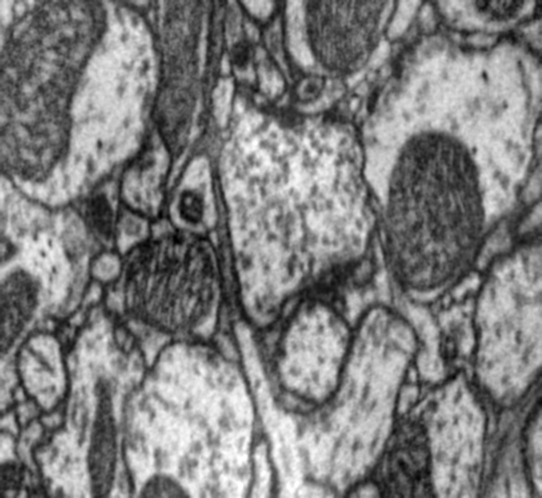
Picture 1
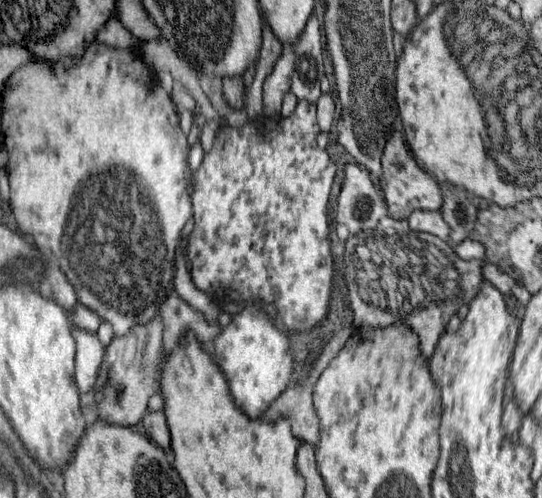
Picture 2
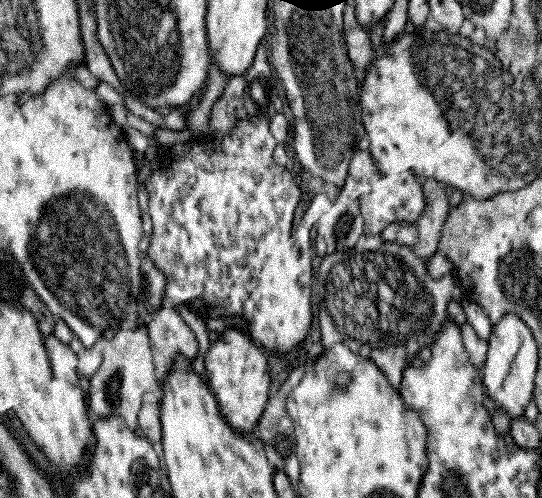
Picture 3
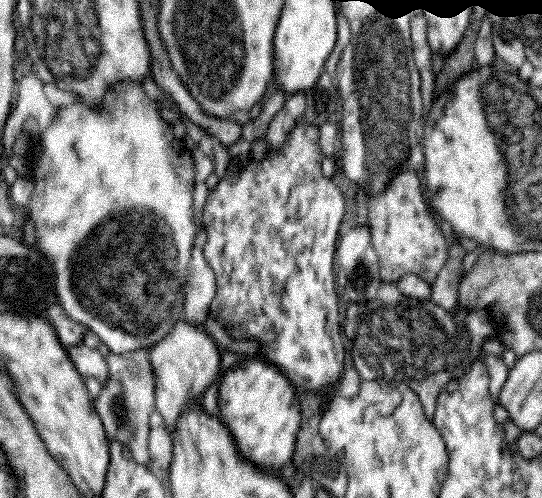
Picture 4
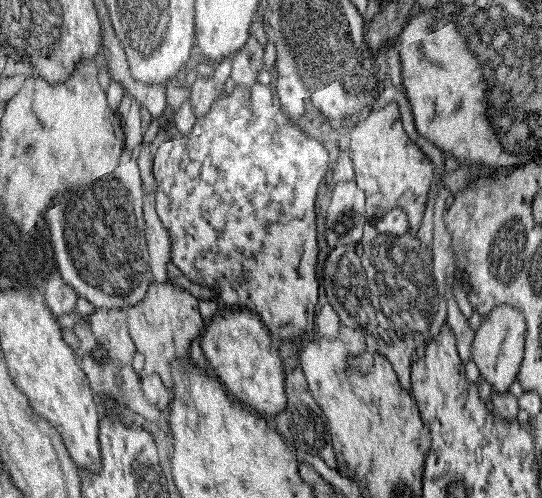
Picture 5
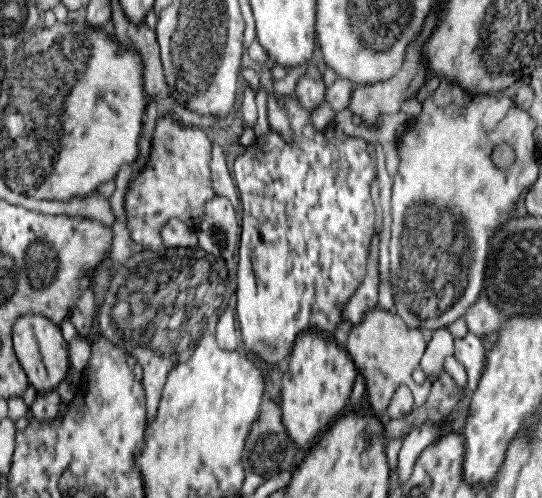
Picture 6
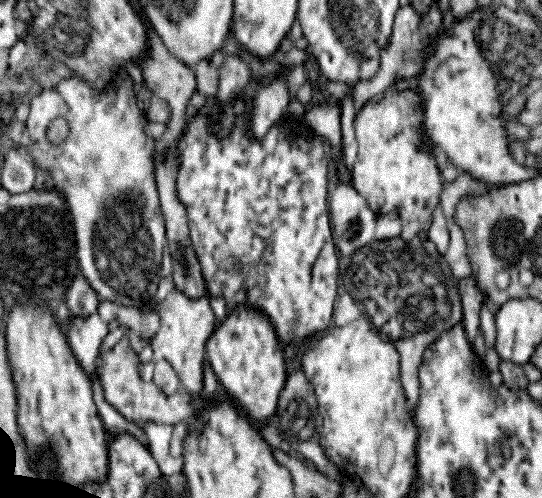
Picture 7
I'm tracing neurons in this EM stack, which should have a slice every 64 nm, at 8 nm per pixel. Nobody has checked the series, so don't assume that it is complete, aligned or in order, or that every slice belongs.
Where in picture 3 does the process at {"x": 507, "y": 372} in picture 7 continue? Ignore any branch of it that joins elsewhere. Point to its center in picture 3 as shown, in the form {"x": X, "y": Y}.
{"x": 526, "y": 435}

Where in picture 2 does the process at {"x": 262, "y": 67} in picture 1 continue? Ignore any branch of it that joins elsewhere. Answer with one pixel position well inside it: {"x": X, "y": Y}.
{"x": 275, "y": 88}

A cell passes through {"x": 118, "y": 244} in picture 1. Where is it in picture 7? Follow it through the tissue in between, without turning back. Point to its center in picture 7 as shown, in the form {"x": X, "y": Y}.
{"x": 390, "y": 226}

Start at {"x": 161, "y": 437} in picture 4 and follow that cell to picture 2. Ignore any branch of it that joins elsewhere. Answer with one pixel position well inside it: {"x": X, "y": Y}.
{"x": 156, "y": 428}

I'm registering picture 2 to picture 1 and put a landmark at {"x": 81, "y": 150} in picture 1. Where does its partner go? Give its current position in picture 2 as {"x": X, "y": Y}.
{"x": 476, "y": 164}

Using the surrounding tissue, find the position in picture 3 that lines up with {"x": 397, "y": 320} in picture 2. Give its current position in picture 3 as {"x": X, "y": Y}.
{"x": 361, "y": 350}

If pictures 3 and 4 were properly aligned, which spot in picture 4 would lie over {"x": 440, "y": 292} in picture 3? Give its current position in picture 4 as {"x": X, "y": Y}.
{"x": 476, "y": 330}

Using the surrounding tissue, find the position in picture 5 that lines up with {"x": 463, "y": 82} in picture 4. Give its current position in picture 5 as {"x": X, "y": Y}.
{"x": 408, "y": 20}

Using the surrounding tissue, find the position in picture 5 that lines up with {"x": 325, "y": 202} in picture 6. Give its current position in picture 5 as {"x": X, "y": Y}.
{"x": 198, "y": 190}

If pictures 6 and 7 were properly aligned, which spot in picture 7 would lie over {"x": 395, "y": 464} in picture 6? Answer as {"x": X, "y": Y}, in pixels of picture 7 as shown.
{"x": 174, "y": 448}

